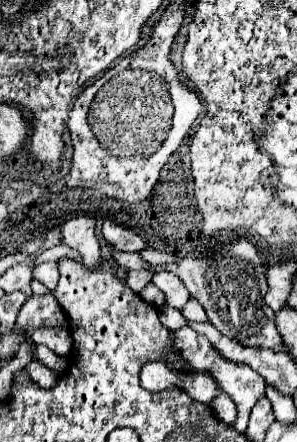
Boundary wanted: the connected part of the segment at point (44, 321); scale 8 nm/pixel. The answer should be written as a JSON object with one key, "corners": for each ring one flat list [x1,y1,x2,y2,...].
{"corners":[[52,294,48,296,30,296,26,304,20,308,16,318,16,328,32,330,32,328,60,328,66,326,66,316]]}

